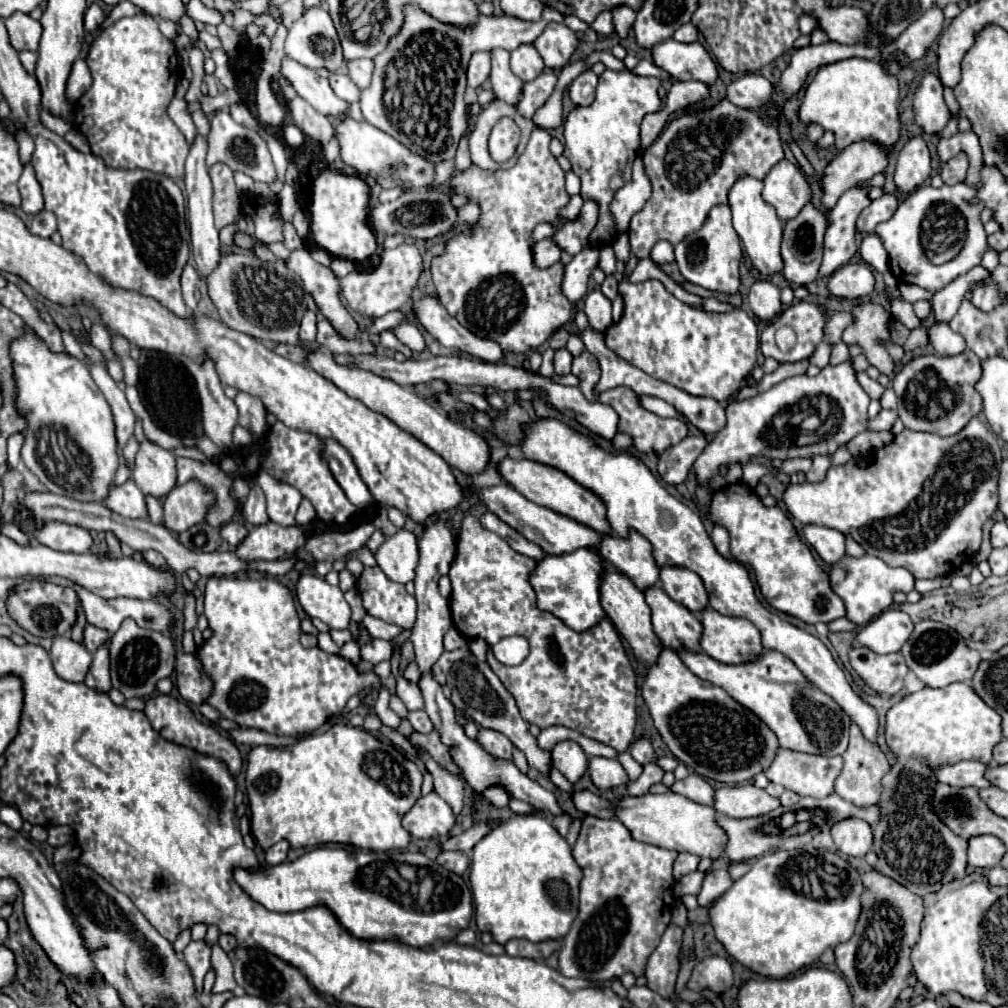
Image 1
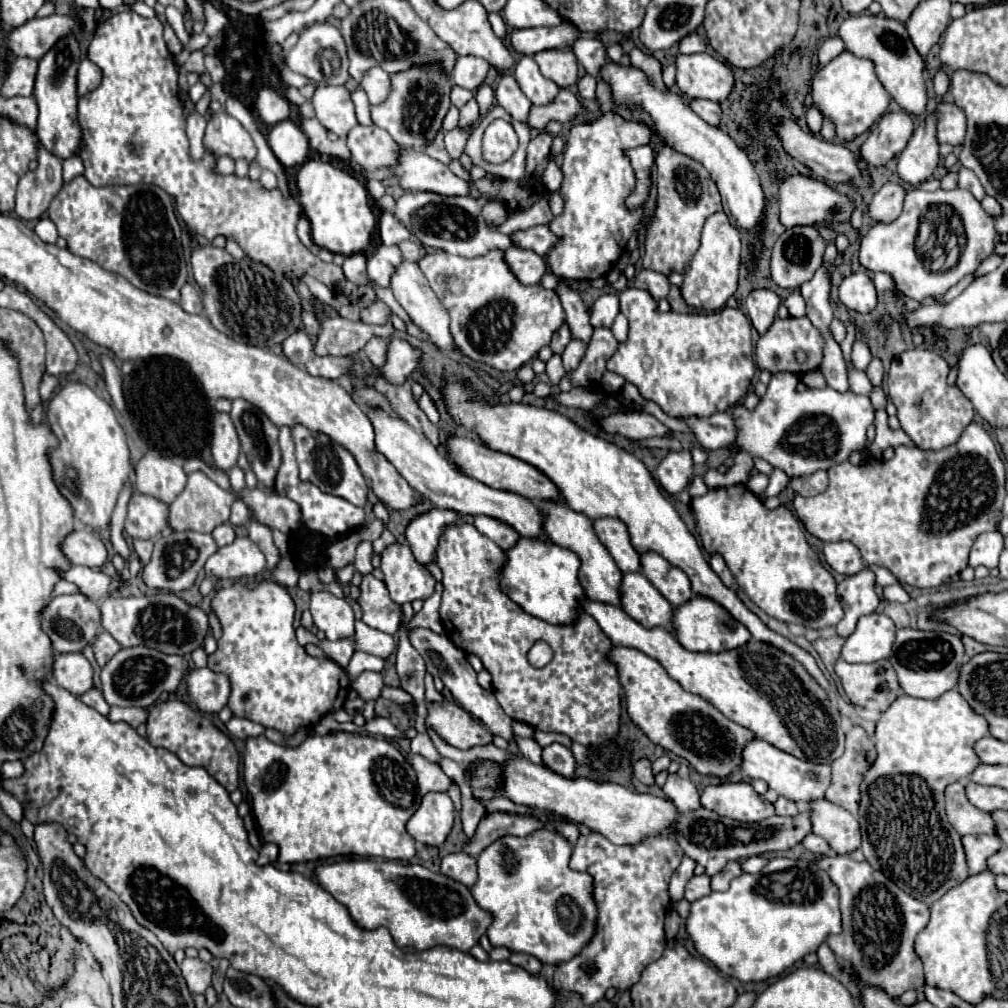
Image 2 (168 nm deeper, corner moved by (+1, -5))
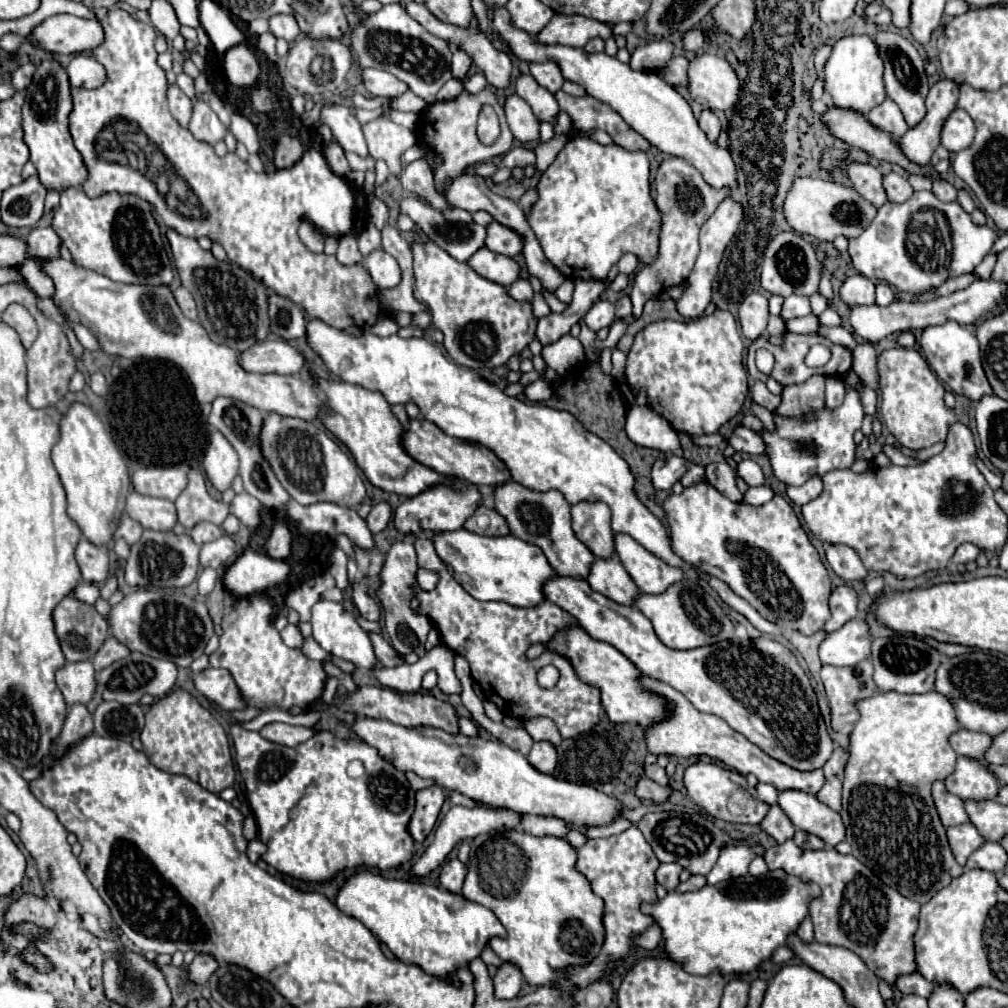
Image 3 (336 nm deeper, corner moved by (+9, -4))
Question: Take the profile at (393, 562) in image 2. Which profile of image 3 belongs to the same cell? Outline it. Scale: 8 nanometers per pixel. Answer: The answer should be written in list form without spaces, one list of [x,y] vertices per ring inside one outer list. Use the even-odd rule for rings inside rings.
[[[417,538],[415,540],[415,550],[417,550],[417,562],[421,568],[427,568],[427,570],[433,570],[439,574],[439,582],[435,586],[435,590],[431,592],[425,592],[419,584],[413,584],[413,592],[415,592],[415,598],[419,600],[419,614],[427,614],[435,626],[439,628],[439,634],[441,634],[441,640],[445,646],[449,646],[449,650],[453,650],[455,654],[461,654],[467,658],[469,666],[471,666],[471,676],[477,680],[477,684],[481,686],[483,694],[487,700],[495,702],[501,710],[505,710],[509,716],[513,718],[519,718],[519,720],[531,720],[531,718],[537,718],[537,716],[547,716],[551,718],[561,736],[563,738],[577,738],[579,734],[583,732],[589,732],[597,722],[599,722],[599,716],[603,712],[603,706],[601,706],[601,692],[597,686],[591,686],[591,684],[585,684],[577,674],[575,674],[575,668],[573,664],[559,652],[555,650],[545,650],[541,654],[541,658],[537,660],[525,660],[525,650],[529,648],[529,644],[545,644],[559,632],[567,630],[567,628],[573,628],[573,626],[579,626],[577,620],[565,612],[563,608],[555,606],[553,602],[545,600],[543,604],[535,606],[535,608],[513,608],[513,606],[507,606],[505,602],[481,602],[481,600],[475,600],[455,578],[453,574],[449,574],[449,568],[447,564],[437,556],[437,550],[435,550],[435,544],[431,538]],[[545,664],[553,664],[559,672],[561,672],[561,678],[559,682],[555,684],[555,688],[541,688],[537,684],[537,672],[545,666]]]

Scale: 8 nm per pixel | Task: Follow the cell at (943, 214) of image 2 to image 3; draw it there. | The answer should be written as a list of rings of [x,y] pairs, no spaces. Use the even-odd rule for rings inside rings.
[[[921,190],[913,192],[913,196],[907,202],[885,202],[877,210],[873,222],[863,230],[863,234],[849,240],[849,256],[853,268],[859,274],[871,280],[887,280],[897,290],[919,296],[931,288],[941,286],[951,276],[973,272],[973,268],[989,254],[995,238],[997,234],[989,226],[973,224],[971,214],[967,214],[957,202],[941,202],[939,198],[935,198],[933,192]]]

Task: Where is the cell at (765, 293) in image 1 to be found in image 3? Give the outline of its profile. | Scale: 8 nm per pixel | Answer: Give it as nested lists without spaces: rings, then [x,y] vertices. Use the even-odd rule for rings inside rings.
[[[751,292],[743,302],[739,304],[739,324],[745,334],[745,338],[755,340],[767,330],[767,318],[769,318],[769,306],[767,298],[761,292]]]

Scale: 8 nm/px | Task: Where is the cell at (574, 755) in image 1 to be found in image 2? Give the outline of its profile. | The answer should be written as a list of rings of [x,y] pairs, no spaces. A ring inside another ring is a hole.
[[[553,743],[543,747],[543,765],[549,767],[551,771],[563,775],[563,777],[573,777],[575,771],[575,757],[571,755],[569,747],[561,743]]]

